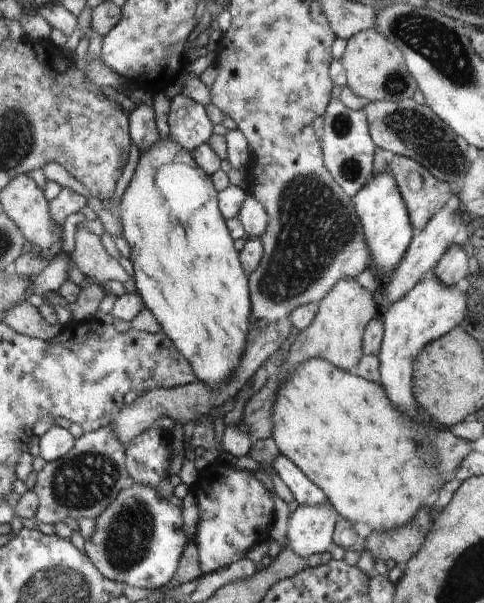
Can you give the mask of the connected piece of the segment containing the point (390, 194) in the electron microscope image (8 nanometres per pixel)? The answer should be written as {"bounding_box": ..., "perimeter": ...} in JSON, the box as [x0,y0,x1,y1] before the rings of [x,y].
{"bounding_box":[352,169,413,274],"perimeter":[[[389,169],[386,171],[374,174],[374,180],[352,199],[357,214],[361,218],[362,230],[365,231],[366,246],[370,246],[370,258],[374,258],[373,265],[380,272],[388,274],[397,270],[412,244],[413,222],[397,179]]]}

